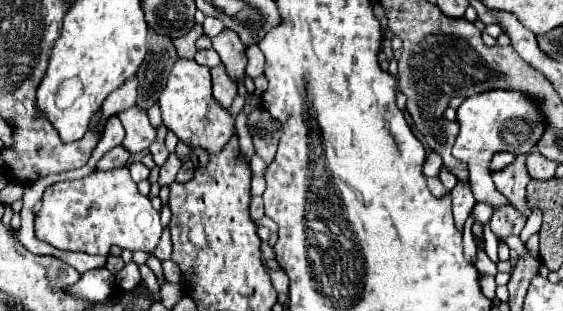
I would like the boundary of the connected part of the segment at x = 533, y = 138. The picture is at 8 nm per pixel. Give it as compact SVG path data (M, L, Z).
M490 90L490 92L470 96L460 104L458 108L460 132L452 148L452 156L468 164L470 186L476 202L486 200L492 206L508 204L508 200L504 200L504 196L496 190L496 186L492 186L490 160L498 152L528 154L534 150L534 146L538 144L546 128L544 116L540 116L540 110L536 110L534 106L536 106L536 100L516 90Z

